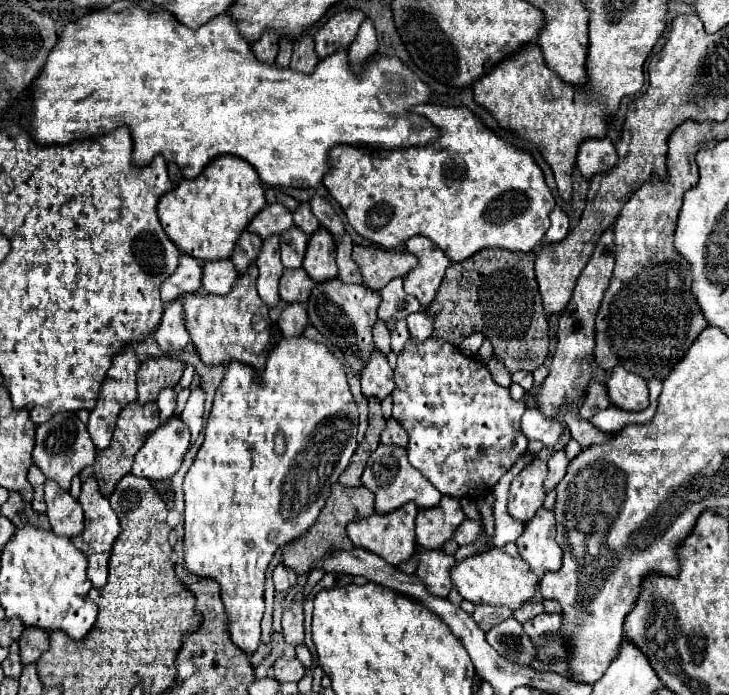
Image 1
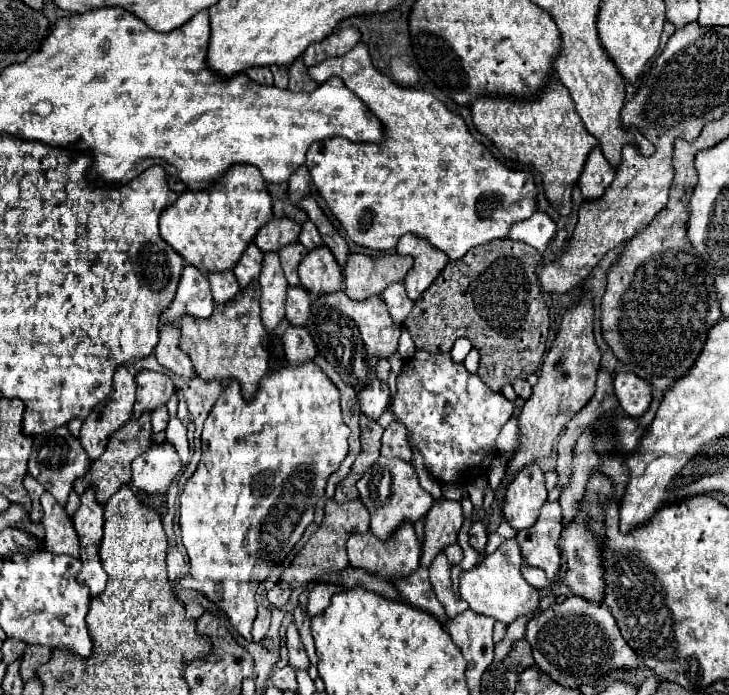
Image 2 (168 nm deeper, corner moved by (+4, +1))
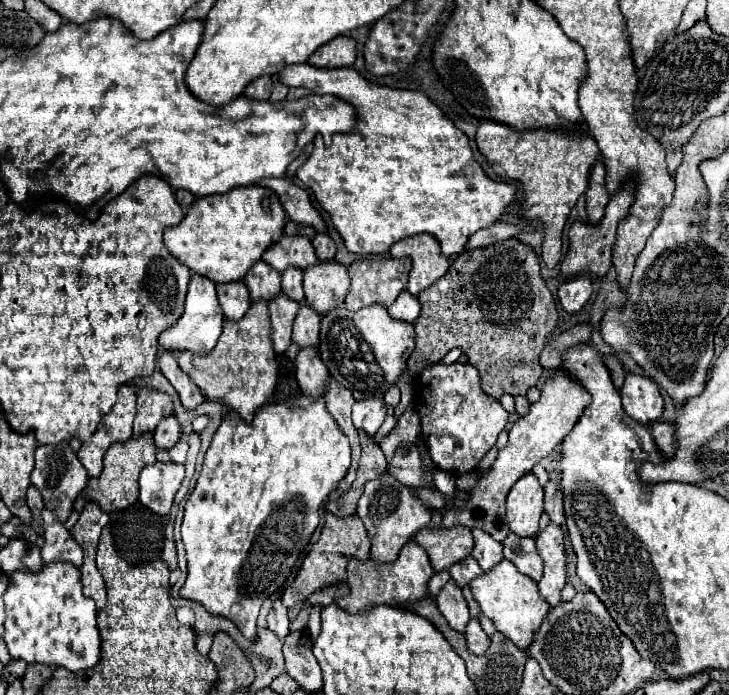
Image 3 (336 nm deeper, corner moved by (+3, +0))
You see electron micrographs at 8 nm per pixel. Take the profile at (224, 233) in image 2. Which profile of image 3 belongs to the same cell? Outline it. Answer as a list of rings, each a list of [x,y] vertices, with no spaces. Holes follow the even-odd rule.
[[[244,185],[234,187],[224,195],[196,199],[178,225],[164,229],[164,243],[190,271],[204,275],[214,283],[228,283],[244,279],[246,271],[262,257],[266,247],[278,241],[284,223],[284,209],[272,191],[262,185]]]

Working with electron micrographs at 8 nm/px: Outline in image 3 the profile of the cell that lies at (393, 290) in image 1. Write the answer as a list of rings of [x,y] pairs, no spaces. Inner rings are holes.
[[[402,291],[398,295],[398,299],[388,307],[388,313],[394,319],[402,319],[402,321],[414,321],[420,315],[420,303],[414,295],[410,295],[408,291]]]

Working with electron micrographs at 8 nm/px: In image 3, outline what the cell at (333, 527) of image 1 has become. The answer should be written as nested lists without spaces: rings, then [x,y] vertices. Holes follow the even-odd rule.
[[[326,513],[326,523],[322,527],[320,539],[312,545],[310,553],[306,555],[304,563],[300,565],[294,583],[284,589],[282,603],[286,607],[292,607],[294,603],[304,601],[310,593],[314,593],[320,587],[344,581],[346,579],[346,561],[350,557],[358,557],[364,561],[368,555],[370,555],[370,537],[368,537],[368,531],[366,531],[362,519],[358,515],[336,517],[332,513]]]

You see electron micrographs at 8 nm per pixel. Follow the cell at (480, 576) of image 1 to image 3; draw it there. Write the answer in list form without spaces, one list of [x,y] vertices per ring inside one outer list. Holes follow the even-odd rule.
[[[506,559],[496,563],[490,571],[476,577],[470,583],[470,591],[474,595],[474,601],[480,607],[480,613],[490,617],[492,623],[496,625],[496,629],[502,635],[506,635],[508,639],[512,639],[522,649],[526,649],[532,643],[532,637],[534,637],[536,629],[540,627],[542,619],[550,611],[550,605],[540,595],[538,585],[532,579],[528,579],[526,575],[522,575],[516,569],[516,565],[506,561]]]

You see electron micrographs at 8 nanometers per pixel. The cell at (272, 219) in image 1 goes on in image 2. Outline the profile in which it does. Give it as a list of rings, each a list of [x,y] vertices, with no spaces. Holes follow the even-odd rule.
[[[273,218],[267,226],[263,226],[255,238],[257,248],[261,252],[279,252],[283,246],[297,242],[301,226],[289,218]]]

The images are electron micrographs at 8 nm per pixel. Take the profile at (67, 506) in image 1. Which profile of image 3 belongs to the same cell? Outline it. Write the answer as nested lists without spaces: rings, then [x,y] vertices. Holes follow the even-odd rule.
[[[50,509],[42,511],[42,519],[44,519],[44,547],[42,547],[44,563],[70,561],[72,565],[80,567],[82,549],[72,539],[72,535],[64,527],[64,523]]]

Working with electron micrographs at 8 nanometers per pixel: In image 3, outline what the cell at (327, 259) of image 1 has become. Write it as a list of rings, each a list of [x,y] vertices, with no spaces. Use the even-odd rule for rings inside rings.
[[[334,259],[318,261],[316,265],[304,269],[306,303],[320,315],[328,313],[332,307],[340,307],[344,303],[348,287],[348,271]]]

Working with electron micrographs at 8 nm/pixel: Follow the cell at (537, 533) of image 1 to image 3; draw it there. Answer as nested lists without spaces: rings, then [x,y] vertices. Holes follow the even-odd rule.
[[[554,521],[548,523],[544,531],[536,537],[538,555],[544,561],[544,577],[538,583],[542,597],[554,607],[560,603],[560,591],[566,585],[566,567],[564,567],[564,533]]]

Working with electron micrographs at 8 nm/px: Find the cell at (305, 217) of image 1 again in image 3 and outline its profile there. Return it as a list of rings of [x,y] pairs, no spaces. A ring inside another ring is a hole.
[[[316,233],[314,239],[312,239],[312,243],[314,243],[316,255],[318,255],[320,261],[324,261],[324,259],[334,259],[336,245],[334,245],[334,241],[332,241],[328,235],[324,235],[324,233]]]

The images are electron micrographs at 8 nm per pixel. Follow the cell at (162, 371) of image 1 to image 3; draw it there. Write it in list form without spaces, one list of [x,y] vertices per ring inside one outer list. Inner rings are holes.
[[[140,387],[138,389],[138,407],[134,419],[134,435],[154,431],[162,417],[172,413],[172,397],[160,389]]]

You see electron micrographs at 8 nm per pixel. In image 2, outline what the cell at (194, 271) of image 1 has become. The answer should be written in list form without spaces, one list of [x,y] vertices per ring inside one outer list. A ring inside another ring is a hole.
[[[185,266],[173,304],[161,314],[163,324],[175,324],[181,316],[209,318],[213,312],[213,296],[209,290],[207,276],[195,266]]]

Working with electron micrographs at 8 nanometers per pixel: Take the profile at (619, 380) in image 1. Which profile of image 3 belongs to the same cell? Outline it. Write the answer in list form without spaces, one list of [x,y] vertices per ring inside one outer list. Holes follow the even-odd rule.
[[[628,373],[620,393],[622,393],[622,407],[632,419],[648,425],[662,417],[664,409],[662,395],[658,391],[658,385],[652,383],[652,379]]]

